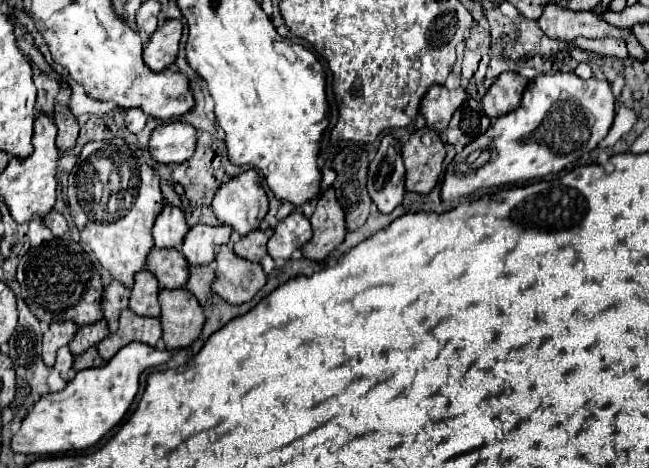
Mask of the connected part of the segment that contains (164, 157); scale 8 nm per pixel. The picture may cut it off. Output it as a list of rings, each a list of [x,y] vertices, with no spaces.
[[[184,121],[160,125],[150,135],[150,157],[158,163],[184,163],[194,155],[194,149],[196,129]]]

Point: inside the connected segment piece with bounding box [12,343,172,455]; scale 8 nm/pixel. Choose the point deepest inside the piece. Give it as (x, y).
(77, 417)

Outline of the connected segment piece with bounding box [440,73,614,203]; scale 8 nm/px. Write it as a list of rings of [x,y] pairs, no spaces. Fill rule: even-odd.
[[[574,73],[540,75],[526,87],[518,109],[498,117],[484,135],[468,143],[462,153],[450,161],[442,181],[440,199],[442,203],[456,203],[478,189],[508,187],[556,175],[568,163],[590,153],[606,137],[612,119],[614,95],[608,81],[582,81]],[[482,151],[488,151],[490,159],[482,165],[472,163],[472,155]]]

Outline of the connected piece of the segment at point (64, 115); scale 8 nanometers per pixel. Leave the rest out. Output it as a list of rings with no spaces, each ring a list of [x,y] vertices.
[[[56,105],[54,107],[54,123],[58,129],[58,137],[56,137],[56,147],[58,151],[68,151],[76,145],[78,139],[78,123],[74,119],[74,115],[70,113],[70,109],[66,105]]]

